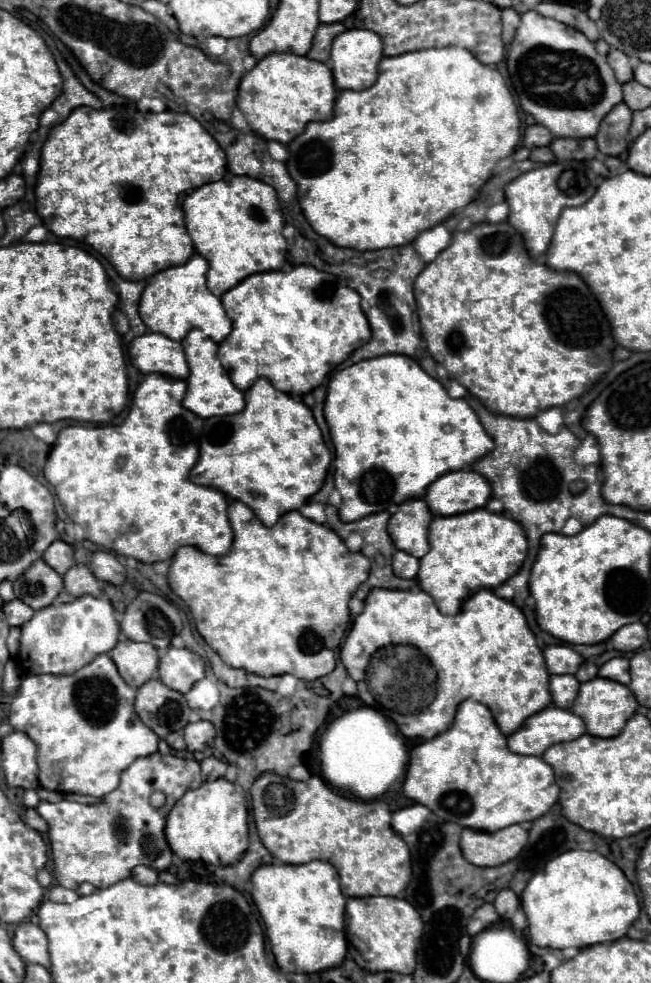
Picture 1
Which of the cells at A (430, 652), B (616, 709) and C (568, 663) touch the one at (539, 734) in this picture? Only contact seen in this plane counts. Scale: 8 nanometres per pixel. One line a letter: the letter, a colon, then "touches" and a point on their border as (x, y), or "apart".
A: touches (527, 717)
B: touches (581, 718)
C: apart

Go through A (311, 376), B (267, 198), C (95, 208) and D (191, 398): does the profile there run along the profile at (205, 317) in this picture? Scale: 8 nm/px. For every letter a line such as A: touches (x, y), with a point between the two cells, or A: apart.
A: touches (228, 317)
B: touches (205, 274)
C: touches (172, 265)
D: touches (188, 332)

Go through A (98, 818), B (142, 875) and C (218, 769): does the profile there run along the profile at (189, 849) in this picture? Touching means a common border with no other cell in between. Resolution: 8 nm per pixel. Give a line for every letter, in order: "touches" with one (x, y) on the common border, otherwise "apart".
A: touches (167, 815)
B: apart
C: touches (212, 780)

